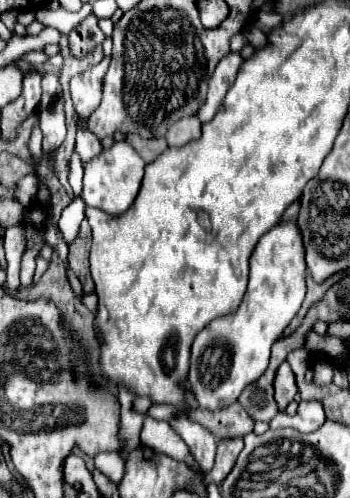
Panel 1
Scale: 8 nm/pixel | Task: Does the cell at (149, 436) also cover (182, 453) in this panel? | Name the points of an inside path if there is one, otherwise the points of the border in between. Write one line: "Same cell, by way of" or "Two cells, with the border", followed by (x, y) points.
Same cell, by way of (165, 445)

